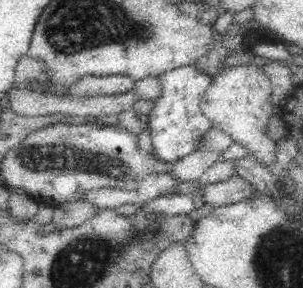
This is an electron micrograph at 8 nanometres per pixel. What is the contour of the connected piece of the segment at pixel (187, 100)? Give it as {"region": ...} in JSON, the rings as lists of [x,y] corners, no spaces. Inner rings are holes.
{"region":[[[193,64],[172,69],[160,75],[162,95],[155,101],[155,108],[147,127],[159,160],[171,165],[196,151],[201,144],[201,137],[212,126],[201,108],[202,99],[212,81],[208,77],[210,75],[200,75],[195,71]]]}

